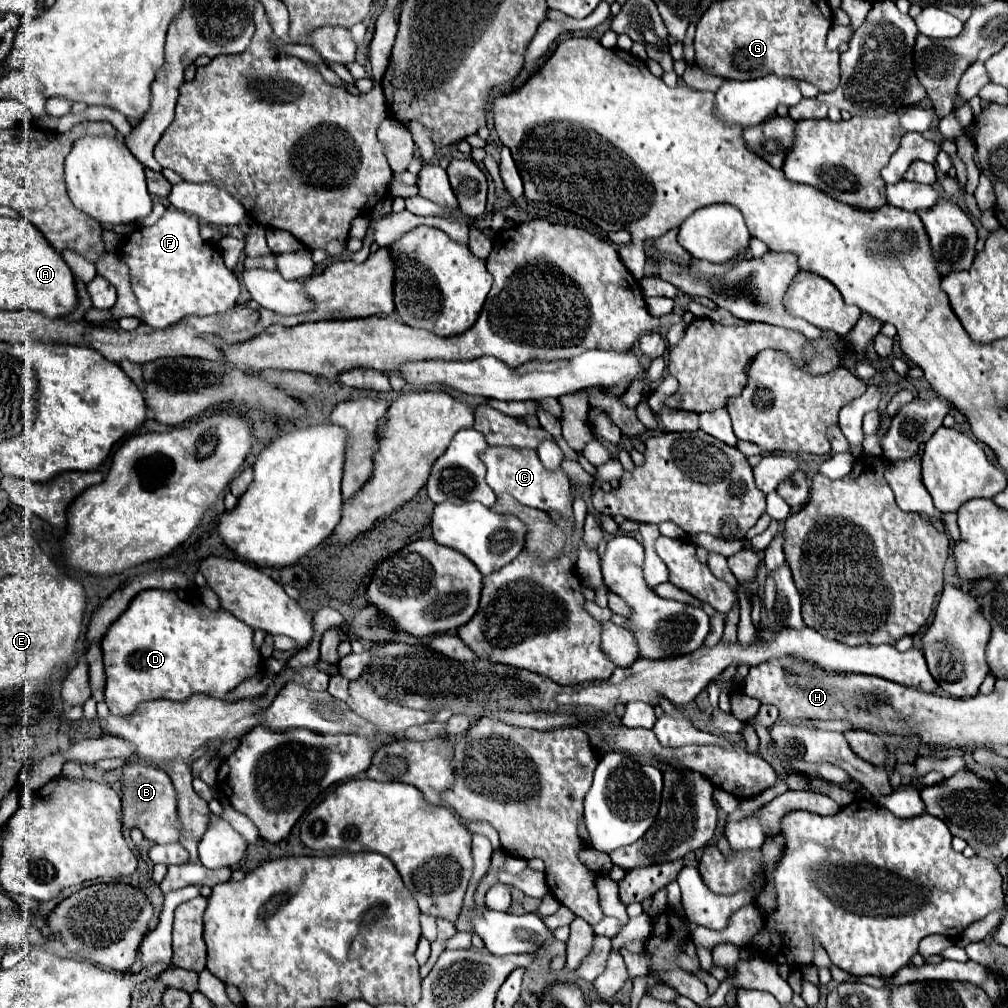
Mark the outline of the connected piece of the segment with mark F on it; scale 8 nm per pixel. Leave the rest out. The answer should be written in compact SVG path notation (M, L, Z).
M169 208L153 226L137 228L121 246L119 258L129 268L131 276L131 290L137 296L141 308L141 322L151 328L167 328L189 314L209 316L229 310L239 296L239 282L233 272L229 272L223 264L221 252L207 244L201 234L201 224L195 216L189 216L181 210Z

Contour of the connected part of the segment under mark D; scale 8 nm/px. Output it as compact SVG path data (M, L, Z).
M147 590L135 596L131 608L103 636L101 648L107 672L107 706L115 716L129 716L145 700L185 702L193 694L225 699L243 680L261 672L261 654L253 644L253 628L237 620L229 610L209 610L199 598L189 598L183 592Z

